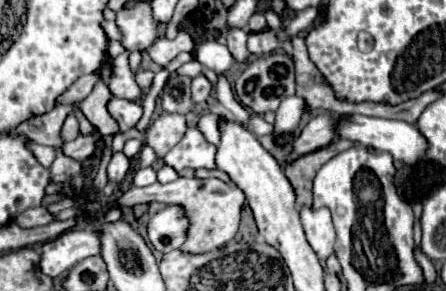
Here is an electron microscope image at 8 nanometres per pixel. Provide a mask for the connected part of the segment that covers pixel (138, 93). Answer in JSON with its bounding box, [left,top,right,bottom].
[108,52,144,102]

